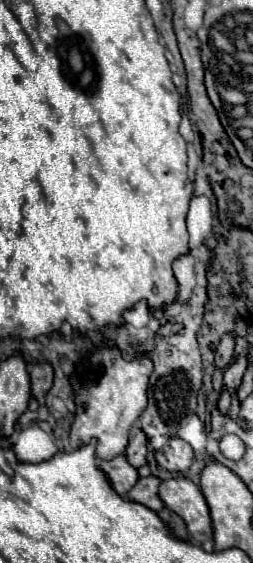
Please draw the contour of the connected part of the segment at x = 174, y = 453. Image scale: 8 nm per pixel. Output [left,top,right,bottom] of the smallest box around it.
[155,437,193,473]

